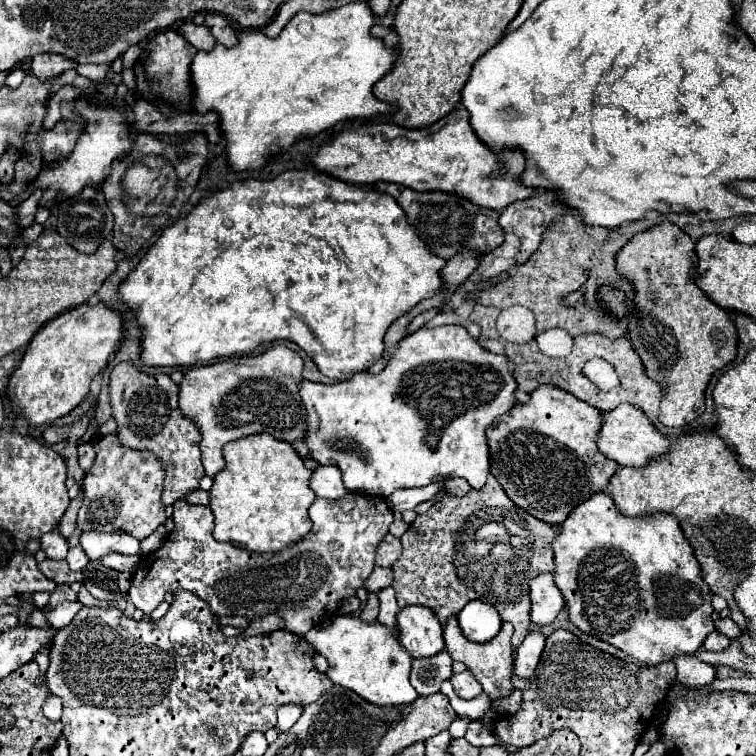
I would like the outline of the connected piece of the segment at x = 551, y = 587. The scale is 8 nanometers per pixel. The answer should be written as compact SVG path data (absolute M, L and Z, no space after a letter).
M544 573L544 575L538 575L532 579L530 599L532 599L530 619L536 625L552 623L564 607L564 597L558 591L552 573Z

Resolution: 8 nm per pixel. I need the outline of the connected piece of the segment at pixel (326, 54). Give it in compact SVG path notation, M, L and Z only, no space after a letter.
M354 1L322 15L298 13L282 29L276 39L264 37L260 31L240 33L236 49L226 49L220 43L212 51L198 51L192 61L192 83L196 89L194 109L206 113L210 109L220 113L222 133L228 139L228 163L234 171L258 169L266 165L268 155L292 145L298 137L316 135L330 129L338 121L352 117L388 115L388 103L374 97L372 85L392 69L396 51L386 49L382 39L370 37L372 11L366 1Z

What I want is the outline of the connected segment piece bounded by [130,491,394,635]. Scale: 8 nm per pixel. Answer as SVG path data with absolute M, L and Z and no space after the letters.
M346 493L342 499L328 501L316 499L310 507L312 531L306 535L306 549L304 541L298 541L284 549L284 553L248 553L236 545L218 543L212 537L214 515L210 507L204 505L190 505L184 499L178 499L174 505L174 531L170 533L168 541L156 551L142 557L134 577L132 577L132 603L136 609L150 615L162 601L166 593L178 591L192 591L202 601L208 603L216 617L246 617L248 621L264 619L266 615L278 615L284 619L284 631L304 635L308 629L320 625L326 619L338 615L338 607L346 597L354 597L358 589L364 587L368 575L374 569L374 553L378 543L386 537L390 523L394 521L386 499L380 497L364 497L358 493Z

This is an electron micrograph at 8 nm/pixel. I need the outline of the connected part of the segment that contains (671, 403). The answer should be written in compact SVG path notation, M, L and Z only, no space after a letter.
M664 221L642 233L636 233L618 253L618 271L634 281L638 291L636 311L638 321L630 325L628 337L642 357L646 375L662 385L662 403L660 403L660 421L666 427L686 427L696 417L704 413L704 389L710 381L710 375L736 357L738 331L728 311L716 305L700 287L694 283L692 271L698 269L698 257L694 251L694 241L674 223Z

